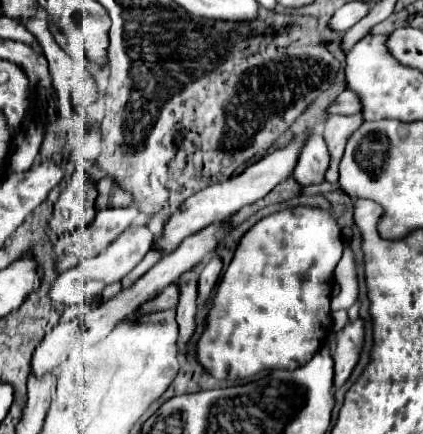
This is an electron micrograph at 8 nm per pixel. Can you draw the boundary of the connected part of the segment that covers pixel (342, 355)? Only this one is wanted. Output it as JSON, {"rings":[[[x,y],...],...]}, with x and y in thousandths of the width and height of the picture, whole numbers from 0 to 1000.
{"rings":[[[839,735],[806,763],[806,772],[797,781],[797,804],[787,809],[792,892],[806,892],[830,869],[830,859],[849,832],[858,790],[863,790],[863,744],[858,744],[858,735]]]}

